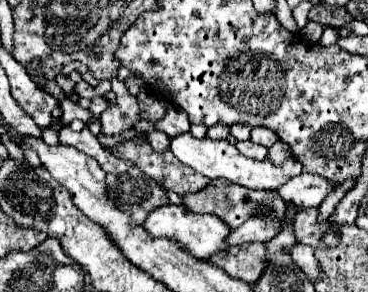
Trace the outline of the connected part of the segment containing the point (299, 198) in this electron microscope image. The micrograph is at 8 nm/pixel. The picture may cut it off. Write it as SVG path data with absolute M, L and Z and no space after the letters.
M302 173L284 183L278 193L284 201L292 201L298 207L318 207L336 187L338 183L330 183L312 173Z

